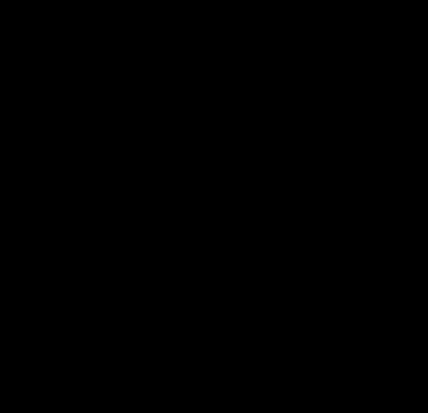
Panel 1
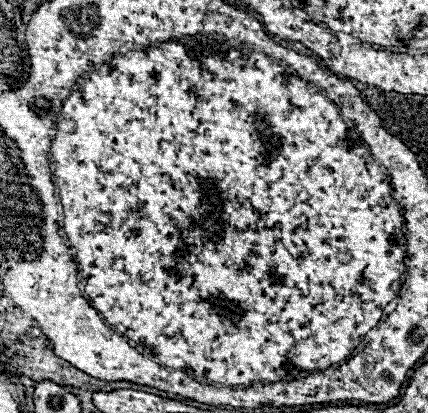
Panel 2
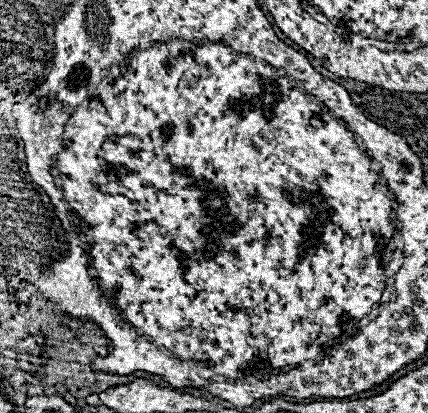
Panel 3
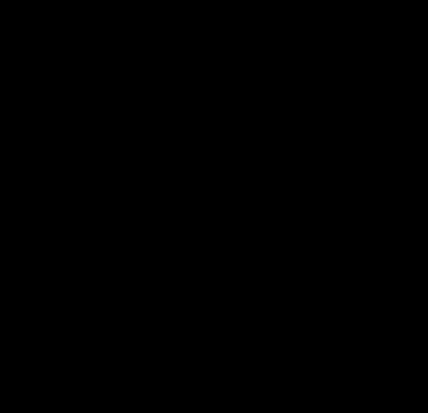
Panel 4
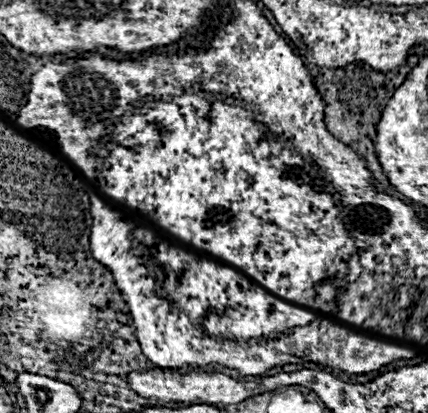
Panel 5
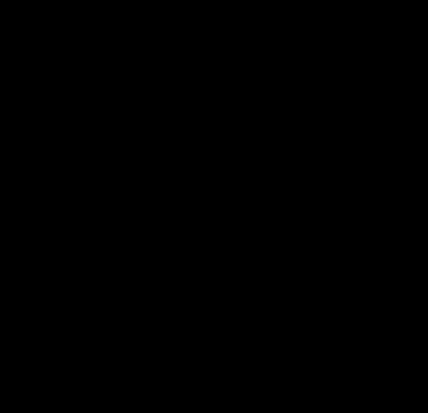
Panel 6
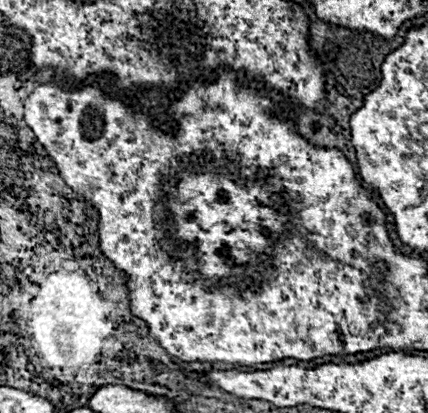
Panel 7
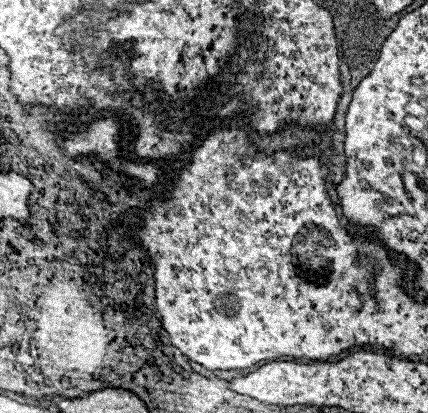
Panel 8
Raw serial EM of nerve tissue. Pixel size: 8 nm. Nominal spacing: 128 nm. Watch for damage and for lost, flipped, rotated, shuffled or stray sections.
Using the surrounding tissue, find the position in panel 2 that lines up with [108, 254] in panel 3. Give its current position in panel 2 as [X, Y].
[107, 257]

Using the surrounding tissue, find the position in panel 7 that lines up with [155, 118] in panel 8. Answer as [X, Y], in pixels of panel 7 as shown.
[152, 118]

